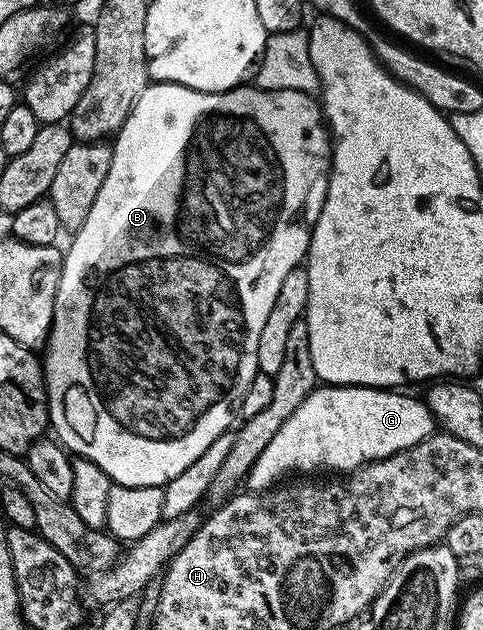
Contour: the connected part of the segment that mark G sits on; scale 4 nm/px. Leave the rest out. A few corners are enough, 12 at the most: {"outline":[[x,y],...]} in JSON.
{"outline":[[319,385],[244,480],[349,473],[436,424],[384,387]]}

